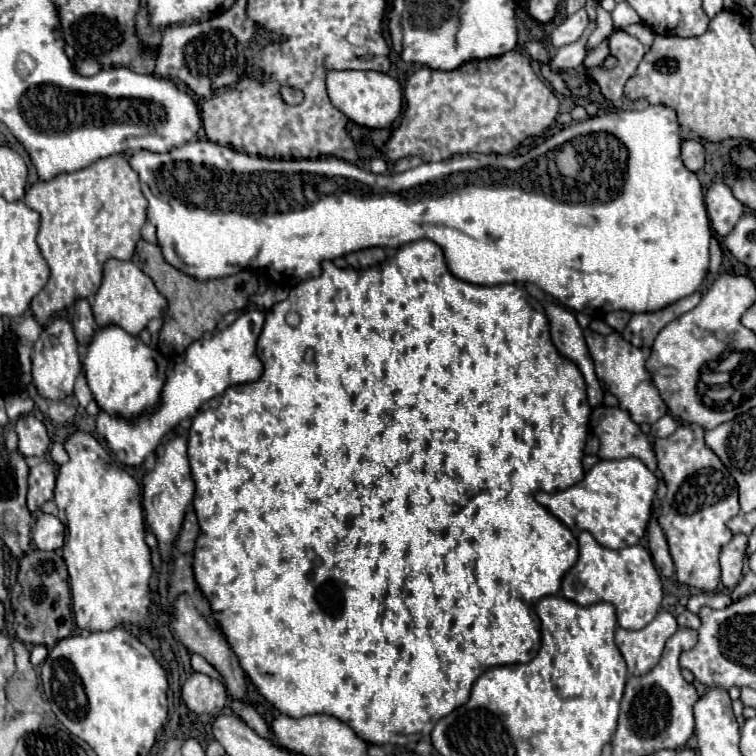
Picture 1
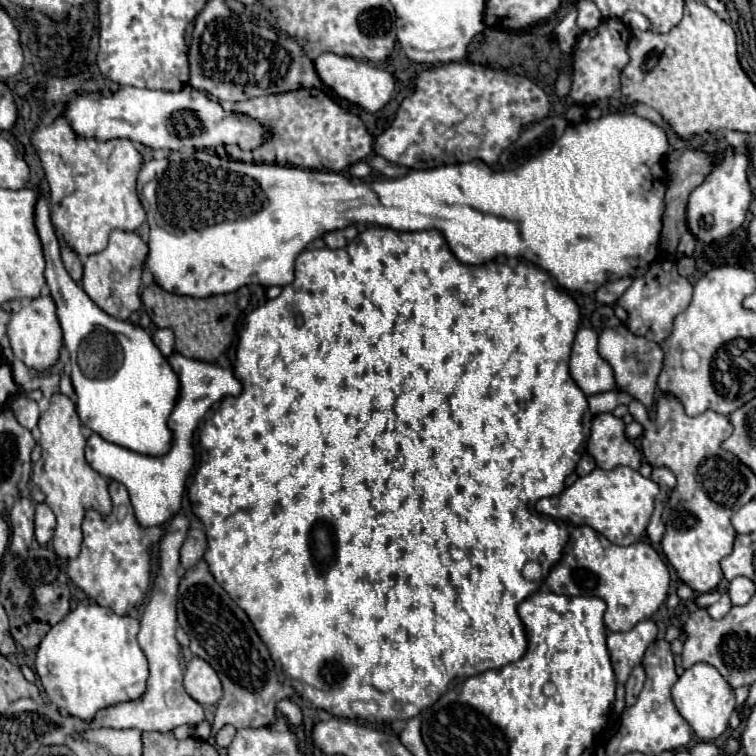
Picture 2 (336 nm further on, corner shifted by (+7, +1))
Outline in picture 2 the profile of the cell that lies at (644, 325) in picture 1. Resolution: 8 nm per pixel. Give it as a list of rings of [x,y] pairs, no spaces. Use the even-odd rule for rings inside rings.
[[[660,261],[654,263],[642,277],[636,277],[632,287],[618,299],[618,305],[622,305],[628,313],[628,327],[634,331],[634,335],[646,337],[658,345],[666,341],[666,337],[672,333],[672,325],[676,315],[680,315],[692,299],[692,285],[688,279],[684,279],[676,271],[674,261]]]

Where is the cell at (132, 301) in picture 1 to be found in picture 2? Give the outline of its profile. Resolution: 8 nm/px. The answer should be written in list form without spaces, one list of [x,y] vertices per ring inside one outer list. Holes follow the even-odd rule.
[[[122,229],[112,231],[108,247],[100,253],[90,255],[84,261],[82,289],[108,315],[118,319],[128,319],[130,313],[134,313],[142,305],[138,297],[138,287],[140,287],[142,263],[146,259],[146,253],[148,253],[148,245],[136,231],[122,231]]]

